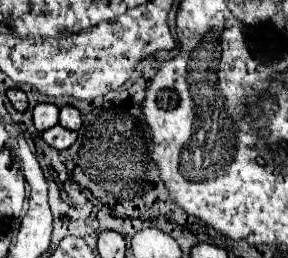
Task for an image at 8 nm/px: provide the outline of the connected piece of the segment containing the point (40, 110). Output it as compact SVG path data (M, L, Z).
M37 104L33 110L33 122L39 132L59 124L59 108L55 104Z

